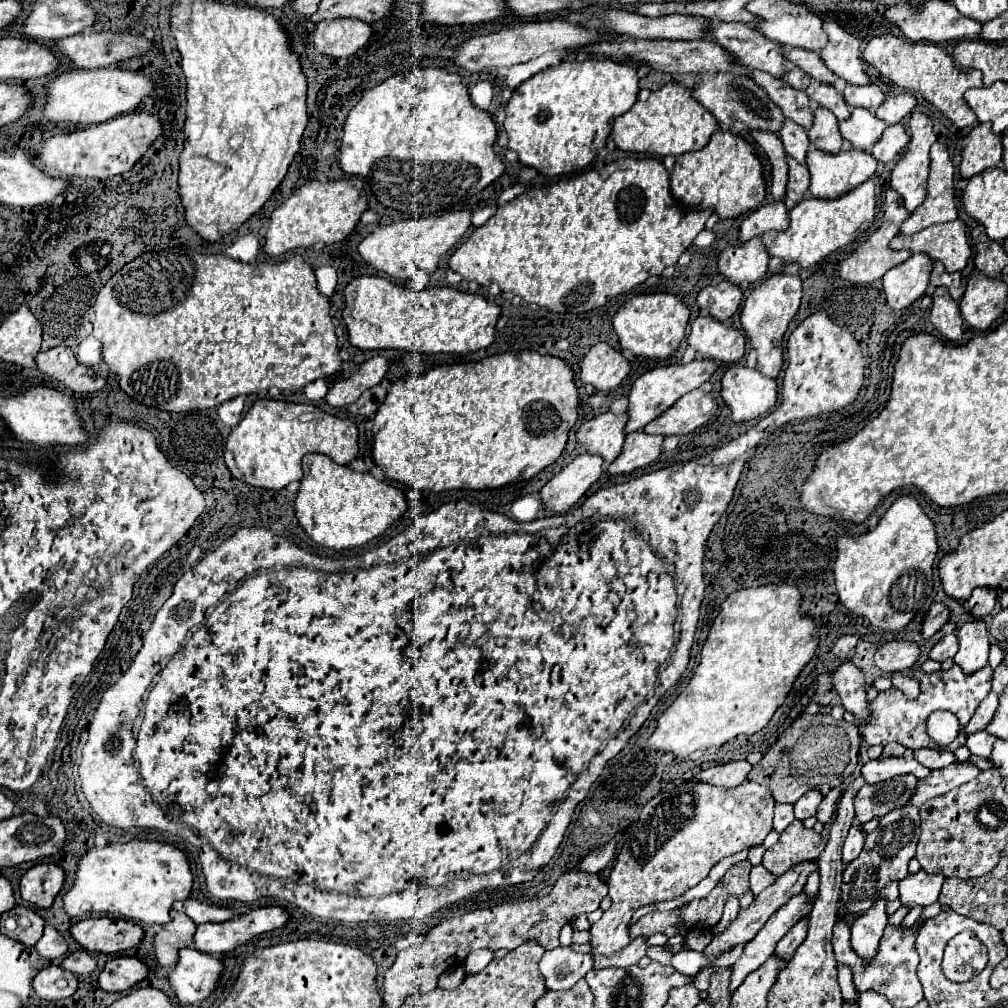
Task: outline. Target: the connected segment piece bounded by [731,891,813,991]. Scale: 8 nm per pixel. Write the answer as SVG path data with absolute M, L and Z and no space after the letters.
M799 893L789 903L779 907L777 913L769 917L769 921L761 927L755 939L751 939L745 945L745 951L741 959L733 965L733 975L731 975L731 991L733 987L741 985L741 979L745 979L751 971L755 971L759 965L763 965L775 951L775 945L779 939L805 915L809 915L813 909L813 899L807 897L807 893Z

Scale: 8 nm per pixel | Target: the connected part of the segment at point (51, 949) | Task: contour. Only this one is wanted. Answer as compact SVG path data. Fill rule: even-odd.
M47 925L45 933L39 939L39 943L35 945L35 949L45 959L59 959L67 953L67 941L63 939L63 935L53 925Z

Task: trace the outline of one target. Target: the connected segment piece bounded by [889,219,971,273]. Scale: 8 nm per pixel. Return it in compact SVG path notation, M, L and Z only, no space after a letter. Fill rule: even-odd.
M961 219L931 225L909 237L897 235L891 239L889 247L895 251L909 249L911 253L927 253L933 261L941 261L947 273L963 271L971 257L971 245Z

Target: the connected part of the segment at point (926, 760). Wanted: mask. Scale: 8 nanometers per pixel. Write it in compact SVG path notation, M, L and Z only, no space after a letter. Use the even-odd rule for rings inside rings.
M917 749L913 751L913 757L927 769L941 769L955 761L955 755L951 751L939 751L939 749Z

